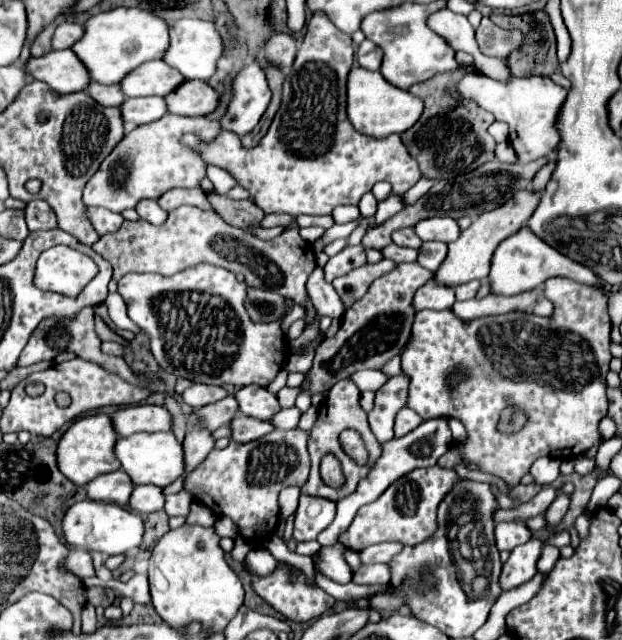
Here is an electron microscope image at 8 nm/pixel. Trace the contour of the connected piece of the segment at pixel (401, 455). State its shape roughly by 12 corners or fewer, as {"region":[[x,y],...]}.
{"region":[[449,417],[383,443],[375,469],[337,503],[321,545],[337,543],[359,507],[451,449]]}

